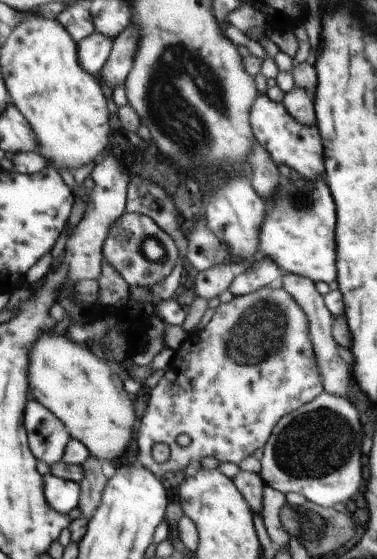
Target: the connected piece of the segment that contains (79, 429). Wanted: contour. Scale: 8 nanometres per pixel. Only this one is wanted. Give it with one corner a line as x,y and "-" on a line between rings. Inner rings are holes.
50,330
44,331
30,350
28,382
34,400
48,408
66,426
72,439
80,441
91,456
102,461
102,472
106,479
110,480
116,474
116,469
111,462
114,458
122,457
122,454
127,451
136,424
133,399
127,393
130,391
123,388
123,382
117,370
114,370
106,360
101,359
87,345
72,341
66,334
58,335

